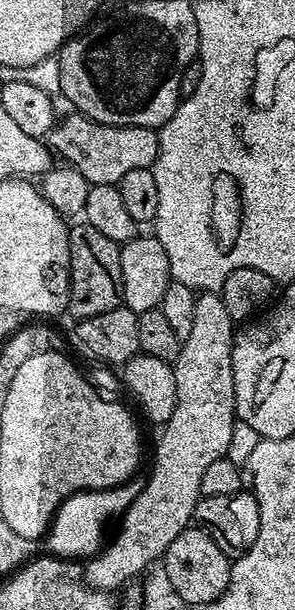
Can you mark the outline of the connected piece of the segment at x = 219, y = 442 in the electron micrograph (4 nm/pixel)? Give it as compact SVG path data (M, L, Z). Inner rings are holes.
M201 292L195 297L195 305L193 306L193 330L189 330L189 338L185 338L179 346L179 355L173 361L175 369L175 377L177 378L177 406L173 406L173 414L167 420L167 423L162 425L159 436L159 441L155 444L155 461L151 464L151 472L146 473L147 481L145 488L141 490L141 494L134 498L131 505L124 510L123 514L118 517L117 525L119 524L119 533L115 537L108 539L102 545L95 555L83 564L83 580L90 586L102 592L110 592L112 594L118 593L118 588L126 589L131 583L130 580L134 576L139 576L151 563L158 561L169 550L169 542L173 542L173 538L177 538L177 534L181 534L192 523L195 508L198 506L201 499L201 478L205 474L205 469L218 460L226 457L229 450L229 441L233 434L233 426L237 419L235 415L235 391L233 390L233 342L235 341L235 334L237 331L236 321L229 318L229 313L225 310L225 302L219 292Z

